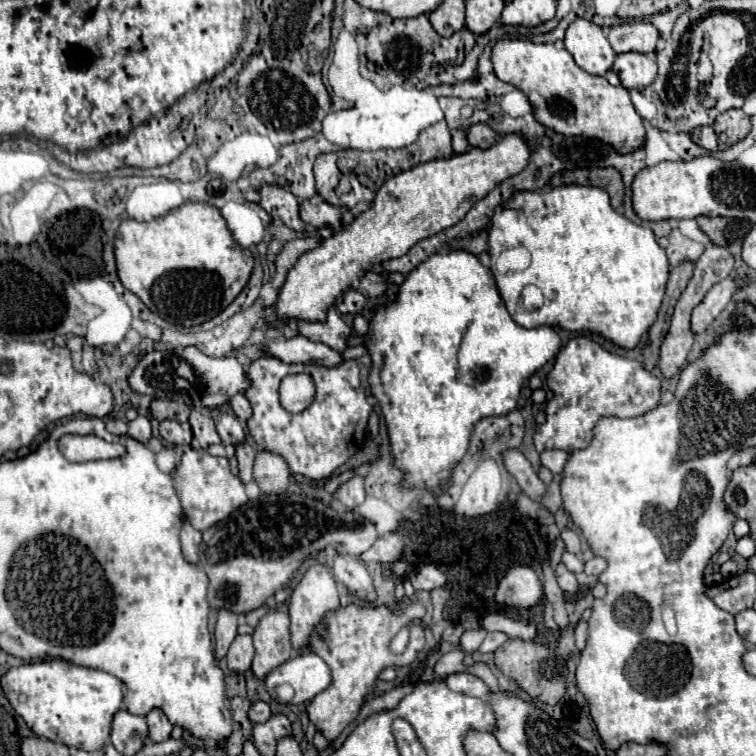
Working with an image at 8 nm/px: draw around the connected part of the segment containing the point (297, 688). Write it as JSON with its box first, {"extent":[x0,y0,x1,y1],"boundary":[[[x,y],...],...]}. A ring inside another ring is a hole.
{"extent":[264,653,330,703],"boundary":[[[304,653],[288,659],[264,679],[268,693],[274,697],[274,687],[288,683],[294,689],[294,701],[304,703],[330,685],[330,669],[316,653]]]}

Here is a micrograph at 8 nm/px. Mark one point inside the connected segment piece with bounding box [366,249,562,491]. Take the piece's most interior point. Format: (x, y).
(445, 353)

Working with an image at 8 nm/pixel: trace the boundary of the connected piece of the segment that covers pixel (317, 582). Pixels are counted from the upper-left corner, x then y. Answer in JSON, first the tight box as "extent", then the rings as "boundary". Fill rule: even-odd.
{"extent":[288,563,340,647],"boundary":[[[322,563],[310,565],[308,571],[304,573],[304,577],[300,579],[300,583],[296,583],[296,587],[292,591],[292,597],[290,597],[290,603],[288,603],[292,645],[294,647],[306,647],[308,637],[310,637],[314,625],[320,621],[320,617],[328,609],[336,609],[338,605],[340,605],[340,601],[338,601],[338,585],[336,585],[336,579],[334,579],[332,571]]]}

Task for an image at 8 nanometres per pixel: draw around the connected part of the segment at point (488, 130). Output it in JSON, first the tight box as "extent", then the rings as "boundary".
{"extent":[468,123,498,147],"boundary":[[[476,123],[468,129],[468,143],[472,147],[490,147],[498,139],[498,133],[488,123]]]}

